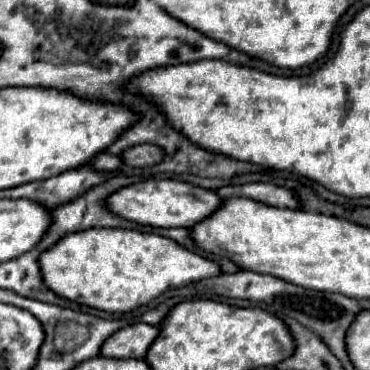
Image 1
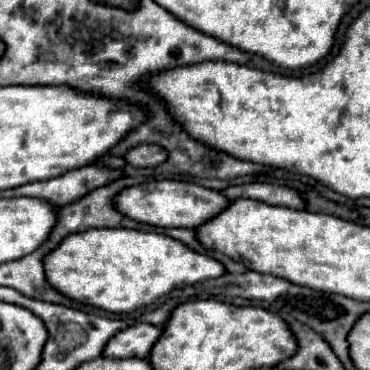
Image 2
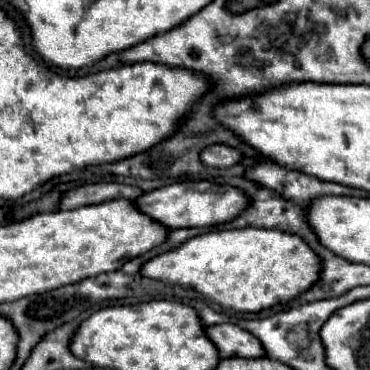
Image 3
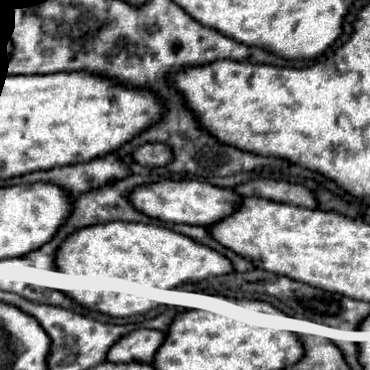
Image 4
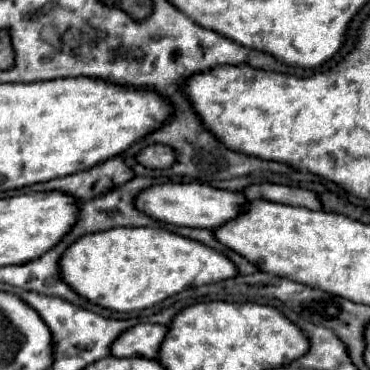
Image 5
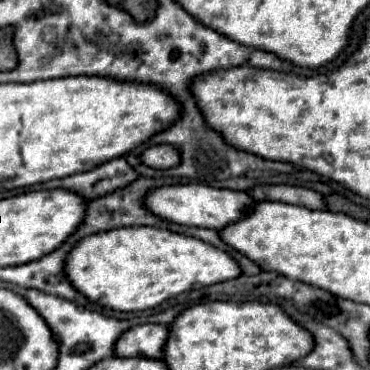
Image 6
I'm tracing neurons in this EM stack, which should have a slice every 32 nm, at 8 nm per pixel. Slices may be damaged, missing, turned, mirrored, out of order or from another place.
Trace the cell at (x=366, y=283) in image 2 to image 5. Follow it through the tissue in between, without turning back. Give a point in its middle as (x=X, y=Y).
(x=332, y=252)

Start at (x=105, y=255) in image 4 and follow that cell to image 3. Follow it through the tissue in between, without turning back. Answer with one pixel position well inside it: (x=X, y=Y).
(x=251, y=270)

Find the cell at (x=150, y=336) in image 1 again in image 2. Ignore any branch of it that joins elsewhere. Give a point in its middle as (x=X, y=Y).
(x=133, y=342)

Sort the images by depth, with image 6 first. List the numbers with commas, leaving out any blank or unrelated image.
6, 5, 4, 3, 2, 1

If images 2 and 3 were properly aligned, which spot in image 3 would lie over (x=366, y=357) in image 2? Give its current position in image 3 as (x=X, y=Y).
(x=3, y=357)

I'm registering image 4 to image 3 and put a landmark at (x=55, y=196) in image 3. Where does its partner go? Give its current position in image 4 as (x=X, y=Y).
(x=314, y=194)

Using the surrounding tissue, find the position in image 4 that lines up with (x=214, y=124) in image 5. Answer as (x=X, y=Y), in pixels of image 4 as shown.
(x=214, y=120)

